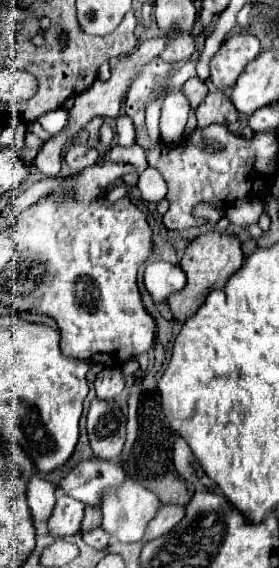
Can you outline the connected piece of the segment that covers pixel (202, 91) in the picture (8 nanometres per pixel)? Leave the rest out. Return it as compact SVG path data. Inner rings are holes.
M194 75L194 77L190 77L190 79L184 83L182 91L190 97L190 101L192 101L192 111L196 111L198 103L200 103L200 101L202 101L202 97L208 93L206 85L204 85L204 83L200 83L200 79L198 79L196 75Z

